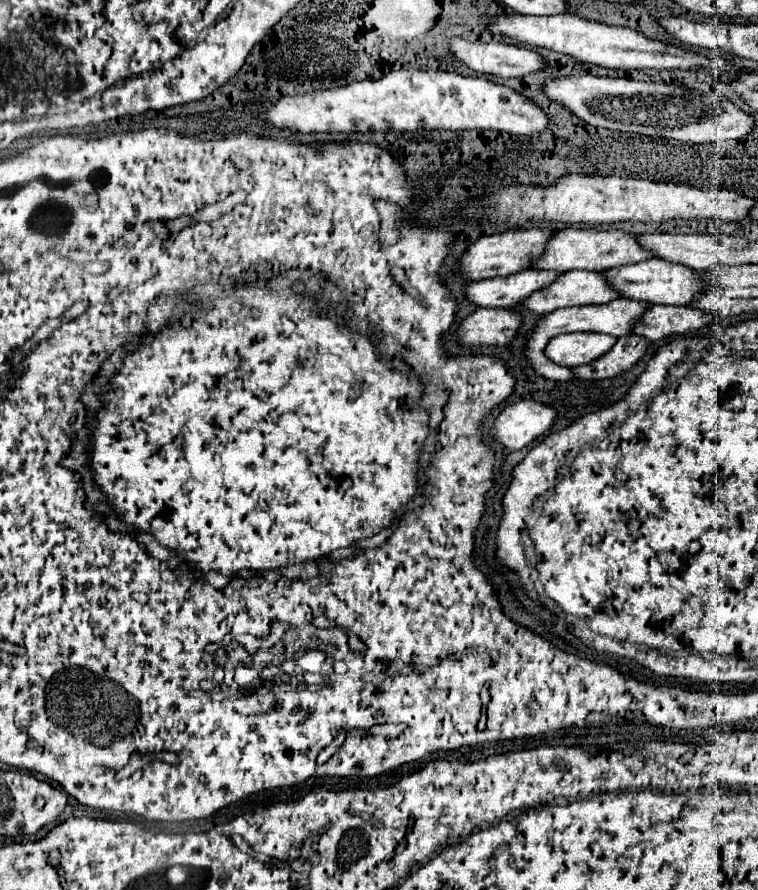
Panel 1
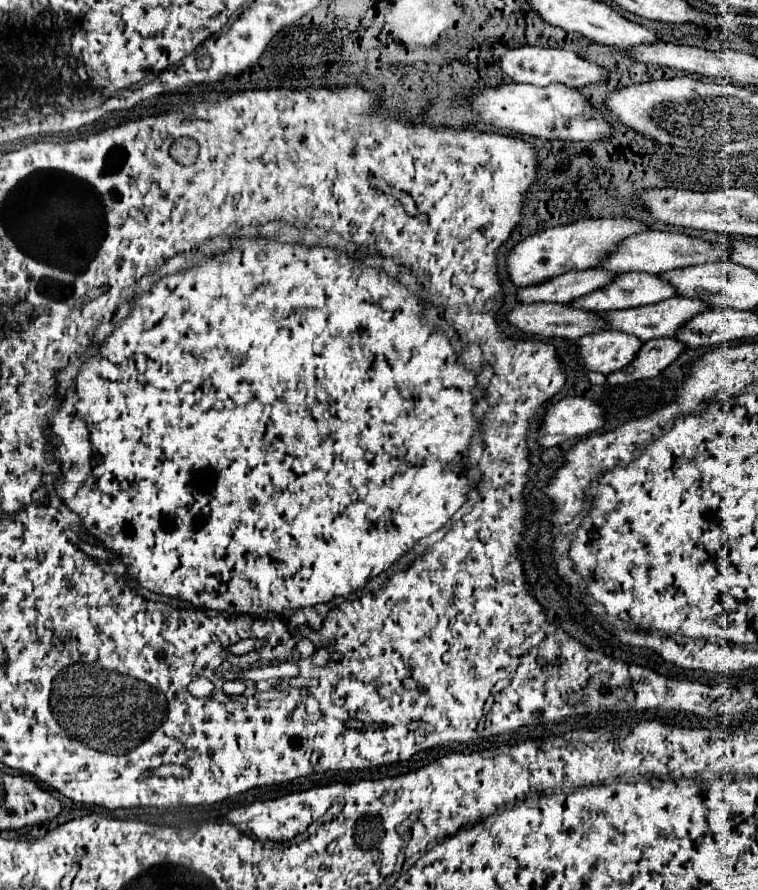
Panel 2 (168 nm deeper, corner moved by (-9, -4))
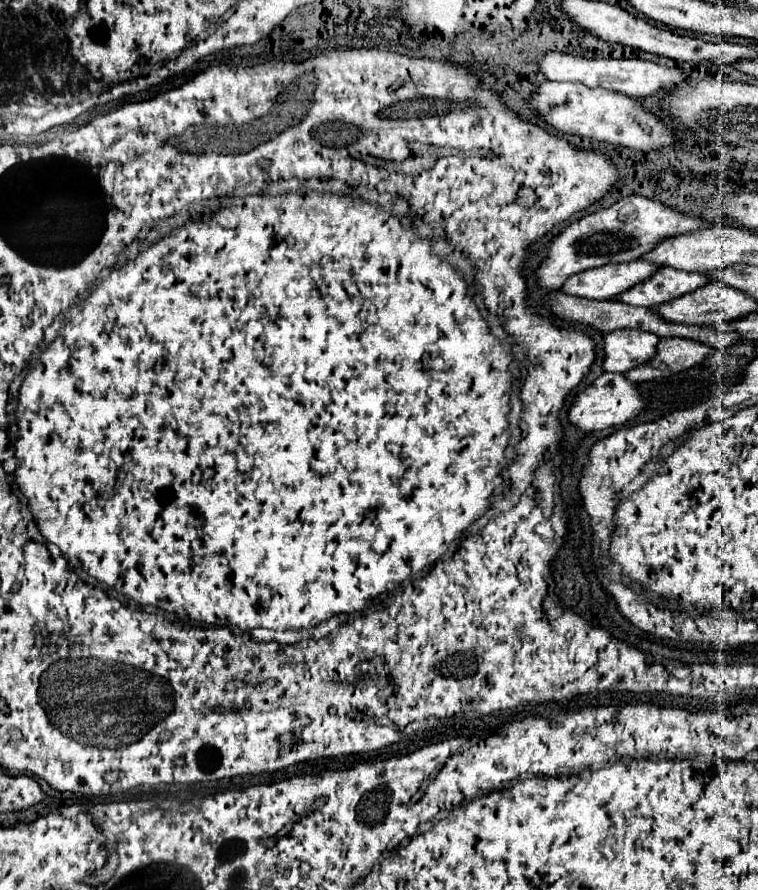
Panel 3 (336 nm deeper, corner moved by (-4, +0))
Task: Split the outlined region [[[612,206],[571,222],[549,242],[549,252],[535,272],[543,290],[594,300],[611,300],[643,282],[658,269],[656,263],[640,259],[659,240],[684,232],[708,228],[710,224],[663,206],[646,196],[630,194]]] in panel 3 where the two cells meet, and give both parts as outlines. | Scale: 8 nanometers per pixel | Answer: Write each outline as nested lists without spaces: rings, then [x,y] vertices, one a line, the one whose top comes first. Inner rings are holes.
[[[630,194],[618,198],[612,206],[587,214],[571,222],[549,242],[549,252],[535,272],[543,290],[560,291],[568,276],[582,270],[640,259],[659,240],[684,232],[708,228],[710,224],[693,216],[663,206],[646,196]]]
[[[638,259],[582,270],[561,285],[564,294],[594,300],[611,300],[643,282],[658,269],[656,263]]]

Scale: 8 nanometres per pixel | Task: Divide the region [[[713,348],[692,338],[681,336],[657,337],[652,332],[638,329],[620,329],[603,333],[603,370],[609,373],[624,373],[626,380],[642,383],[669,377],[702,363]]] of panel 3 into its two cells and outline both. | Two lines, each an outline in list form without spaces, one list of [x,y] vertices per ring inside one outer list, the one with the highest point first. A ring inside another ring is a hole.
[[[638,329],[603,333],[603,370],[624,373],[647,363],[655,354],[659,337]]]
[[[659,337],[655,354],[636,368],[624,372],[626,380],[642,383],[669,377],[702,363],[713,348],[692,338]]]

